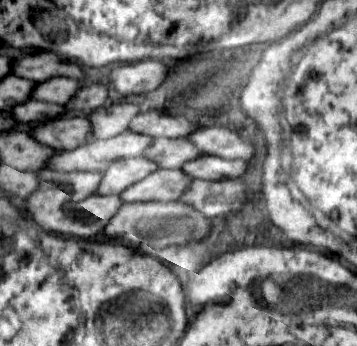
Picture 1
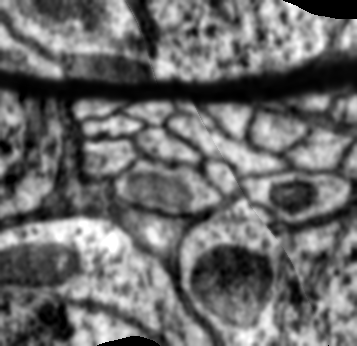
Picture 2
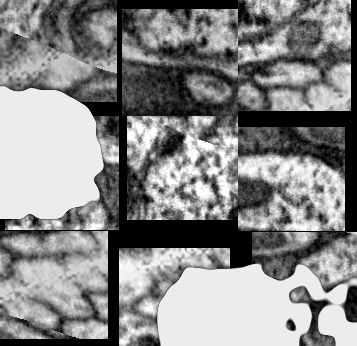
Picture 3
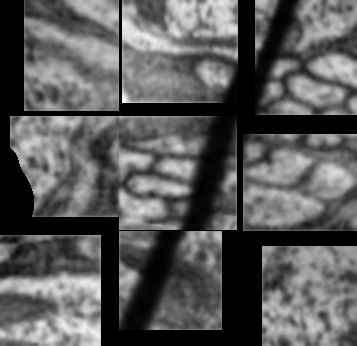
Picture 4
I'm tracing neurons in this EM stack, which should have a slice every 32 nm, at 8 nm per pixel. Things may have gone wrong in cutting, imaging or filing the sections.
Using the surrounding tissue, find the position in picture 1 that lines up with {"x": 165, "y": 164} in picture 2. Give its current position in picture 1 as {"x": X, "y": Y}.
{"x": 164, "y": 204}

